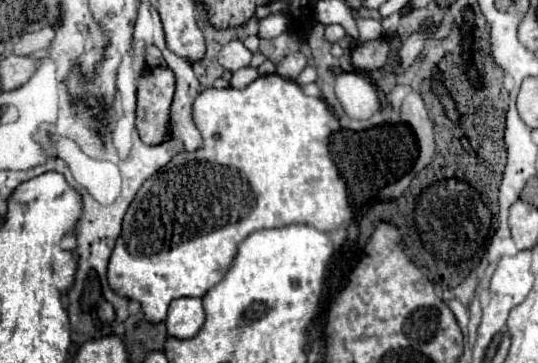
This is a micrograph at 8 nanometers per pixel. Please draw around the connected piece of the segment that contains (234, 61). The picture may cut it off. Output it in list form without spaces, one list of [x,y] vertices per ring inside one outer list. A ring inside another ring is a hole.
[[[230,40],[226,46],[222,46],[218,54],[218,62],[230,72],[246,68],[250,60],[252,60],[252,52],[240,40]]]

